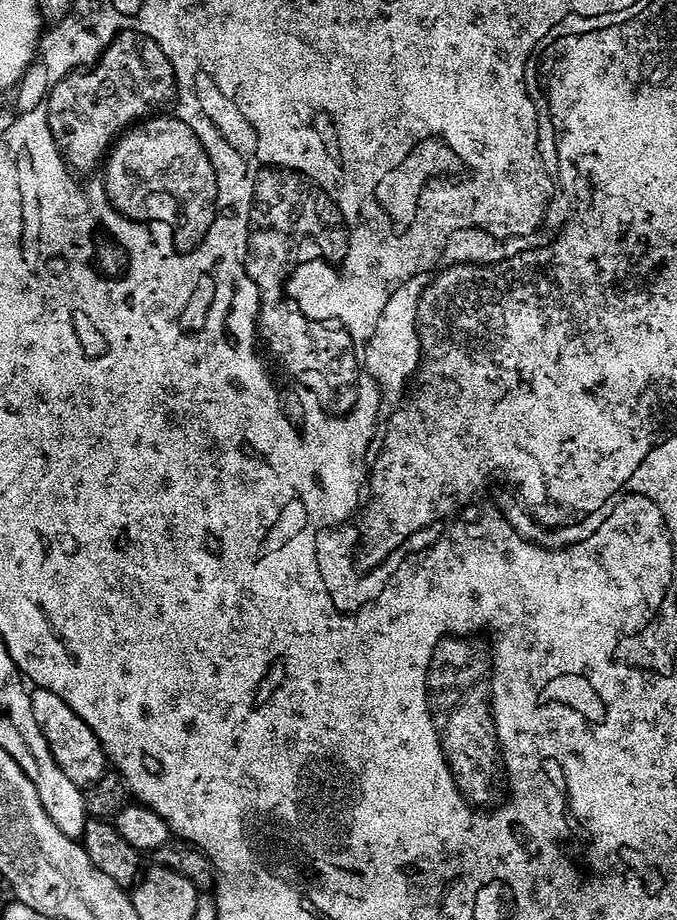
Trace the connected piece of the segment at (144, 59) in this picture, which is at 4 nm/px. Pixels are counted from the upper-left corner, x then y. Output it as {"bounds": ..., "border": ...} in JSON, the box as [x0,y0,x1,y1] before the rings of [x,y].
{"bounds":[47,30,177,173],"border":[[[129,30],[120,33],[95,64],[56,83],[47,103],[50,130],[69,165],[77,173],[88,172],[107,157],[121,134],[177,96],[176,68],[166,50],[145,32]]]}

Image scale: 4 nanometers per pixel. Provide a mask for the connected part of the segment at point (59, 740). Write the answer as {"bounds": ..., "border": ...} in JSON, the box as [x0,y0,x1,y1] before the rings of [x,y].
{"bounds":[31,688,106,789],"border":[[[36,688],[31,698],[34,715],[42,728],[42,734],[46,734],[46,742],[50,742],[50,750],[58,766],[62,766],[70,782],[87,789],[106,771],[104,743],[96,737],[94,730],[90,730],[90,726],[86,726],[86,722],[82,722],[82,718],[78,718],[78,714],[74,714],[74,710],[70,710],[70,706],[66,706],[66,702],[62,702],[62,698],[58,698],[58,694],[45,688]]]}

